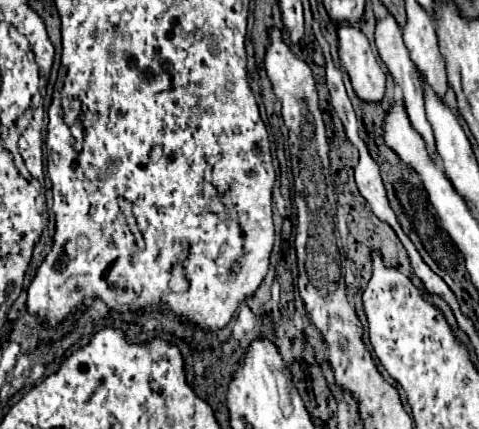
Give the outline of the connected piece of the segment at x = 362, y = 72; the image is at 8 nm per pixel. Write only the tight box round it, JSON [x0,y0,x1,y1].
[337,25,385,101]

